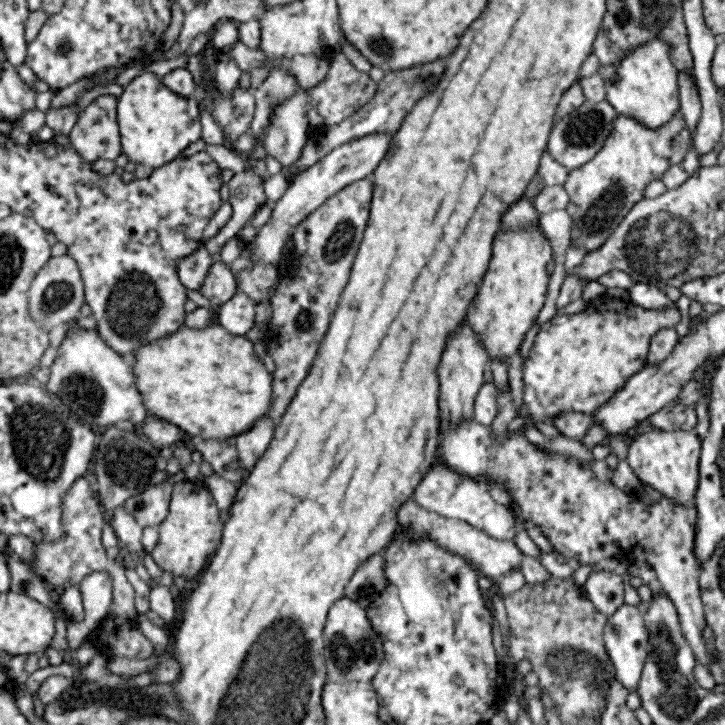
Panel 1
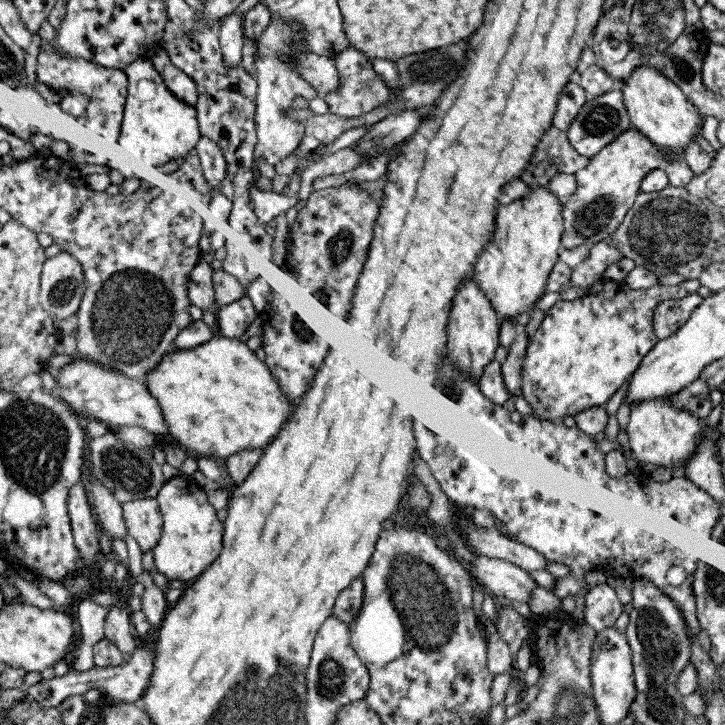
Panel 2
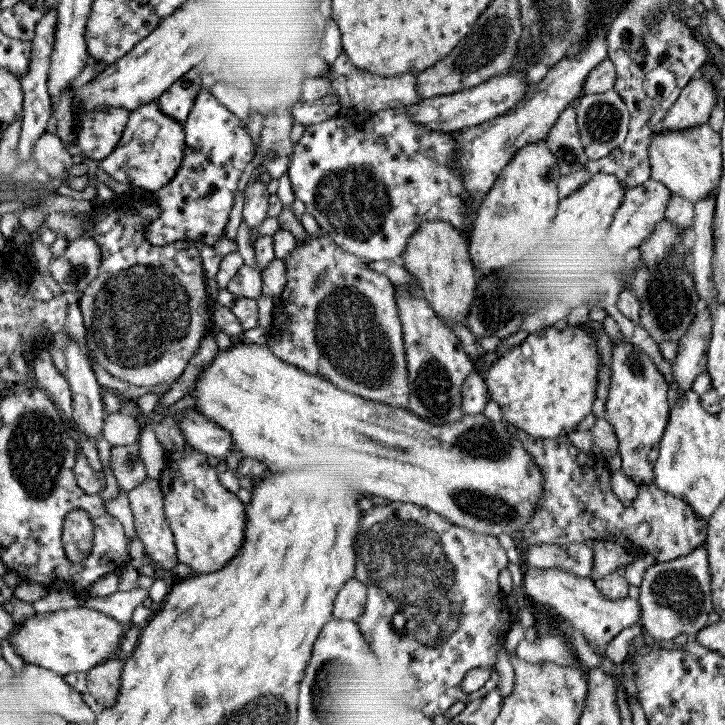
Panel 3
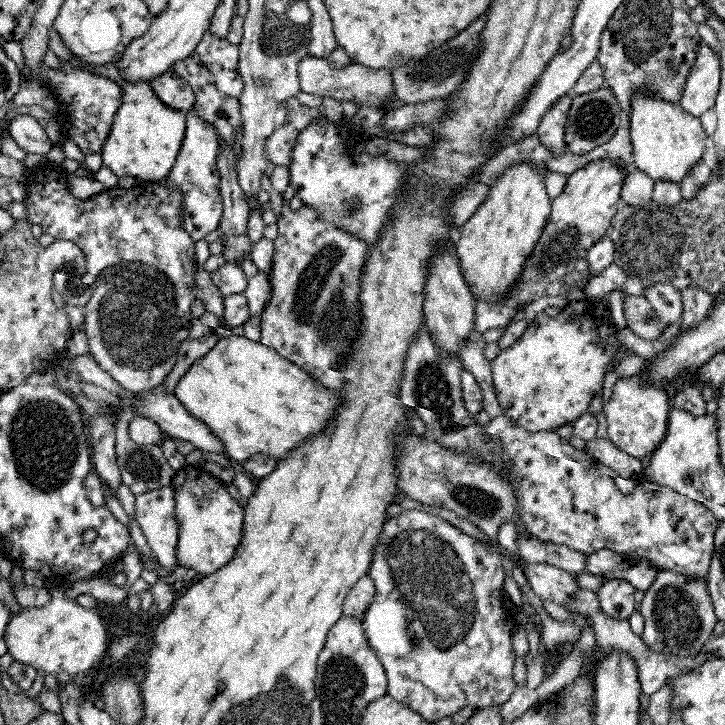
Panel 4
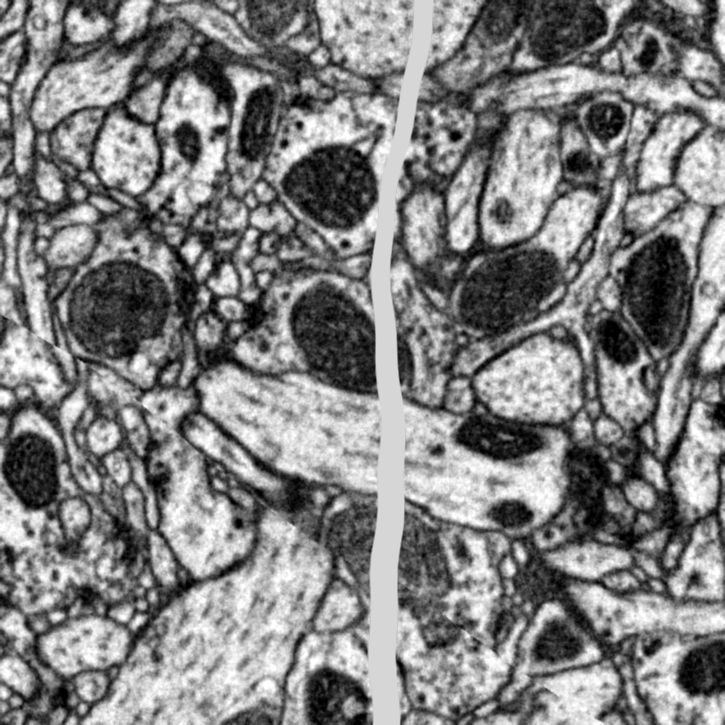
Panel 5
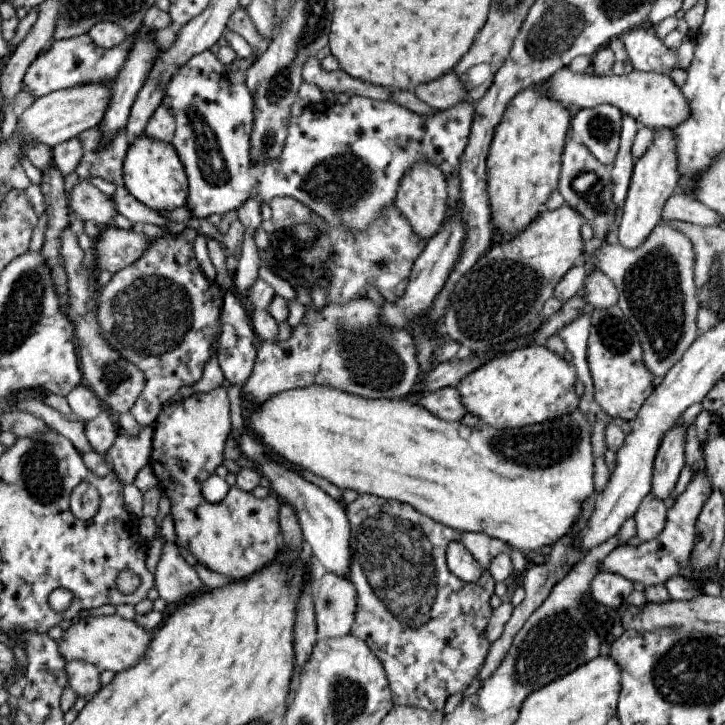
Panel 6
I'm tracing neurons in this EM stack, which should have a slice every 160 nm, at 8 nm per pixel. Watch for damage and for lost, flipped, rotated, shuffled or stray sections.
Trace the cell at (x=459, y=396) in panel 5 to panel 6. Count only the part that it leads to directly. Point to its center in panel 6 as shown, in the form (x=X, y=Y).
(x=445, y=403)

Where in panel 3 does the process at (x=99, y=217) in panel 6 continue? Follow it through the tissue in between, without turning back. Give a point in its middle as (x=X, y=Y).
(x=48, y=151)

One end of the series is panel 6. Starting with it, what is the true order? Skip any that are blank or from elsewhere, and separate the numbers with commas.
6, 5, 3, 4, 2, 1

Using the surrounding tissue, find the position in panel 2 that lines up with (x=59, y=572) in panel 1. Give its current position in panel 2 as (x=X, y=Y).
(x=54, y=580)

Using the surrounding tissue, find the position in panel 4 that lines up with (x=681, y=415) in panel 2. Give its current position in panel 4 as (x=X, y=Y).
(x=667, y=421)

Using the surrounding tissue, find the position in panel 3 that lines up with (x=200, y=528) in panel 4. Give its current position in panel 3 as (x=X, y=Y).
(x=192, y=525)

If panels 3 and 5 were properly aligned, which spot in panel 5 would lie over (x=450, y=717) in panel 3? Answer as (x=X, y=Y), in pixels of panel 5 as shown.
(x=469, y=723)

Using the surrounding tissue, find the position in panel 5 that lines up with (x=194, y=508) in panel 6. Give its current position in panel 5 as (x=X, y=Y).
(x=185, y=512)

